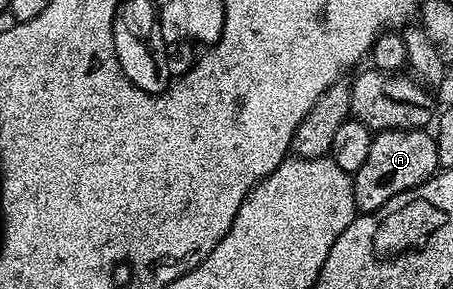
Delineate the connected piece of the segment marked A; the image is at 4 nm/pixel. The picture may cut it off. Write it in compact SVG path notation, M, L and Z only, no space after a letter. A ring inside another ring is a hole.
M428 129L420 130L382 130L373 134L371 149L363 168L353 175L353 191L358 211L370 214L372 210L383 208L391 196L422 186L437 173L437 149L433 134Z

